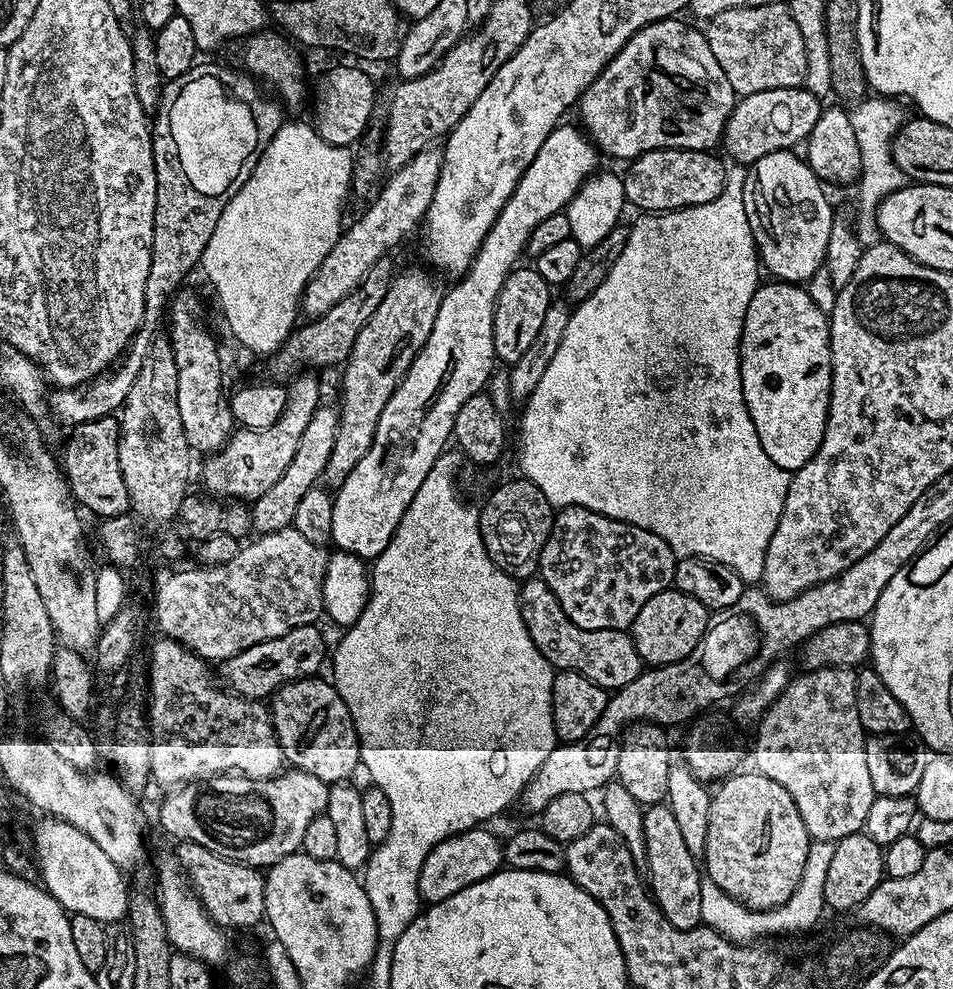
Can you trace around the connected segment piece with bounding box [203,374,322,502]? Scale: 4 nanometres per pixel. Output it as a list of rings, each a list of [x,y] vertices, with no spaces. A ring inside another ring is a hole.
[[[300,374],[287,385],[288,401],[286,410],[274,426],[265,428],[241,427],[233,431],[231,438],[222,447],[207,457],[204,464],[204,488],[207,495],[217,498],[231,498],[245,502],[254,502],[282,474],[286,466],[290,466],[290,458],[294,458],[294,450],[298,450],[298,442],[302,439],[310,418],[314,418],[314,410],[320,407],[320,384],[315,380],[315,375]]]

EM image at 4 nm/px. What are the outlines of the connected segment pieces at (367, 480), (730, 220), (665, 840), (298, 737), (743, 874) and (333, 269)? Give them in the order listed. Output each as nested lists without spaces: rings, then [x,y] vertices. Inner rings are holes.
[[[568,122],[561,123],[548,135],[546,142],[542,142],[542,150],[534,154],[534,162],[530,162],[522,174],[514,194],[510,194],[490,234],[486,234],[472,265],[453,283],[456,284],[453,288],[445,291],[438,318],[434,318],[434,330],[430,330],[426,346],[422,346],[402,382],[398,382],[394,394],[390,394],[390,402],[386,402],[386,410],[382,410],[382,418],[378,418],[370,450],[366,450],[362,462],[350,470],[332,496],[331,543],[336,544],[339,551],[352,552],[363,561],[372,562],[382,554],[382,550],[386,550],[386,546],[390,546],[394,530],[398,530],[402,518],[406,516],[406,506],[410,506],[414,494],[418,494],[418,486],[422,486],[426,474],[430,474],[430,466],[434,466],[434,462],[449,447],[458,412],[468,399],[485,391],[484,383],[491,378],[492,367],[498,364],[494,350],[494,310],[502,282],[506,282],[513,268],[517,267],[519,260],[516,259],[525,255],[534,226],[538,226],[542,218],[550,218],[550,214],[565,211],[584,181],[597,171],[598,149],[579,127],[576,128],[571,128]]]
[[[729,167],[722,194],[718,194],[714,202],[693,208],[677,208],[675,212],[644,214],[639,217],[641,220],[636,225],[631,225],[626,250],[622,250],[618,262],[614,262],[608,269],[602,286],[598,286],[594,294],[579,301],[571,309],[569,324],[562,334],[561,345],[554,354],[552,364],[546,366],[542,382],[538,382],[538,386],[534,386],[534,390],[526,397],[524,413],[520,416],[520,468],[524,471],[521,472],[523,479],[534,482],[534,486],[546,494],[553,509],[565,507],[564,492],[568,496],[576,492],[576,496],[568,497],[574,506],[594,510],[615,520],[624,520],[627,524],[642,526],[642,530],[658,534],[658,538],[662,538],[662,542],[666,542],[680,558],[701,556],[703,560],[722,562],[736,568],[740,560],[736,547],[740,540],[748,540],[746,576],[749,581],[756,582],[760,580],[762,566],[766,562],[766,546],[770,546],[770,538],[782,518],[782,506],[786,502],[786,490],[792,481],[792,473],[782,470],[782,466],[775,464],[766,455],[766,450],[762,450],[762,442],[758,442],[758,430],[754,430],[754,422],[750,422],[750,410],[746,410],[746,402],[742,398],[740,339],[746,306],[750,306],[750,298],[754,298],[762,280],[760,257],[744,209],[744,174],[743,167]],[[588,472],[600,472],[600,480],[588,480]]]
[[[667,803],[644,808],[644,837],[646,838],[646,884],[660,913],[678,930],[690,930],[702,924],[702,868],[698,858],[690,854],[682,839],[678,822],[670,814]]]
[[[319,675],[307,676],[289,684],[283,684],[270,697],[270,711],[272,725],[284,751],[285,761],[295,771],[314,774],[314,778],[322,778],[324,784],[331,786],[351,781],[356,768],[358,772],[361,767],[360,742],[356,739],[356,727],[352,721],[350,710],[338,694],[335,683],[329,682],[327,679],[325,679],[326,681],[320,679]]]
[[[744,771],[727,777],[717,787],[721,788],[712,792],[702,868],[707,879],[712,880],[714,886],[722,889],[727,896],[742,902],[754,912],[765,912],[782,906],[790,894],[794,894],[802,878],[802,870],[806,870],[810,837],[806,822],[802,822],[802,814],[798,814],[798,806],[794,806],[794,798],[786,794],[786,789],[778,786],[778,782],[770,782],[770,778],[761,772]]]
[[[429,146],[410,158],[401,168],[391,173],[392,177],[383,181],[382,187],[371,197],[372,205],[353,222],[341,231],[334,250],[322,258],[322,266],[314,270],[304,295],[300,298],[303,315],[315,318],[326,314],[334,302],[342,302],[366,278],[370,266],[378,258],[389,255],[399,240],[404,240],[412,231],[421,227],[424,214],[434,198],[434,186],[438,186],[438,174],[444,161],[443,151],[439,147]]]

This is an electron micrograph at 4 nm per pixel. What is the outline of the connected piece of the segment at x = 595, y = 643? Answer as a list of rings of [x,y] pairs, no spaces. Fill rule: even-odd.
[[[529,578],[519,585],[520,613],[522,622],[526,622],[526,630],[538,646],[538,650],[552,663],[553,669],[581,672],[590,682],[602,686],[605,690],[615,690],[634,682],[642,671],[642,661],[634,646],[631,635],[627,631],[586,630],[582,626],[574,626],[570,618],[566,618],[566,610],[554,598],[554,590],[546,586],[539,578]]]

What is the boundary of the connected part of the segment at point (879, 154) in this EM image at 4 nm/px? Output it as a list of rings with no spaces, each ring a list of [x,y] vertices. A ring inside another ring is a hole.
[[[872,98],[876,100],[864,100],[854,108],[849,109],[849,118],[860,148],[862,158],[861,175],[858,181],[860,188],[860,208],[858,210],[858,222],[855,221],[856,236],[860,238],[861,249],[879,243],[879,229],[876,226],[876,211],[881,201],[902,186],[902,173],[893,162],[891,142],[904,122],[901,112],[896,108],[895,101],[888,98]]]

